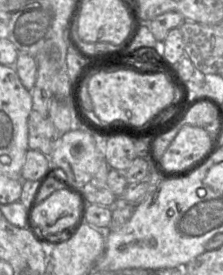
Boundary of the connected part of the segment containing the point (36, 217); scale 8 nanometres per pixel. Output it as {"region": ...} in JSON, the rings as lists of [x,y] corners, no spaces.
{"region":[[[66,188],[53,192],[44,201],[33,207],[28,216],[28,225],[43,241],[73,225],[79,215],[79,197]]]}

